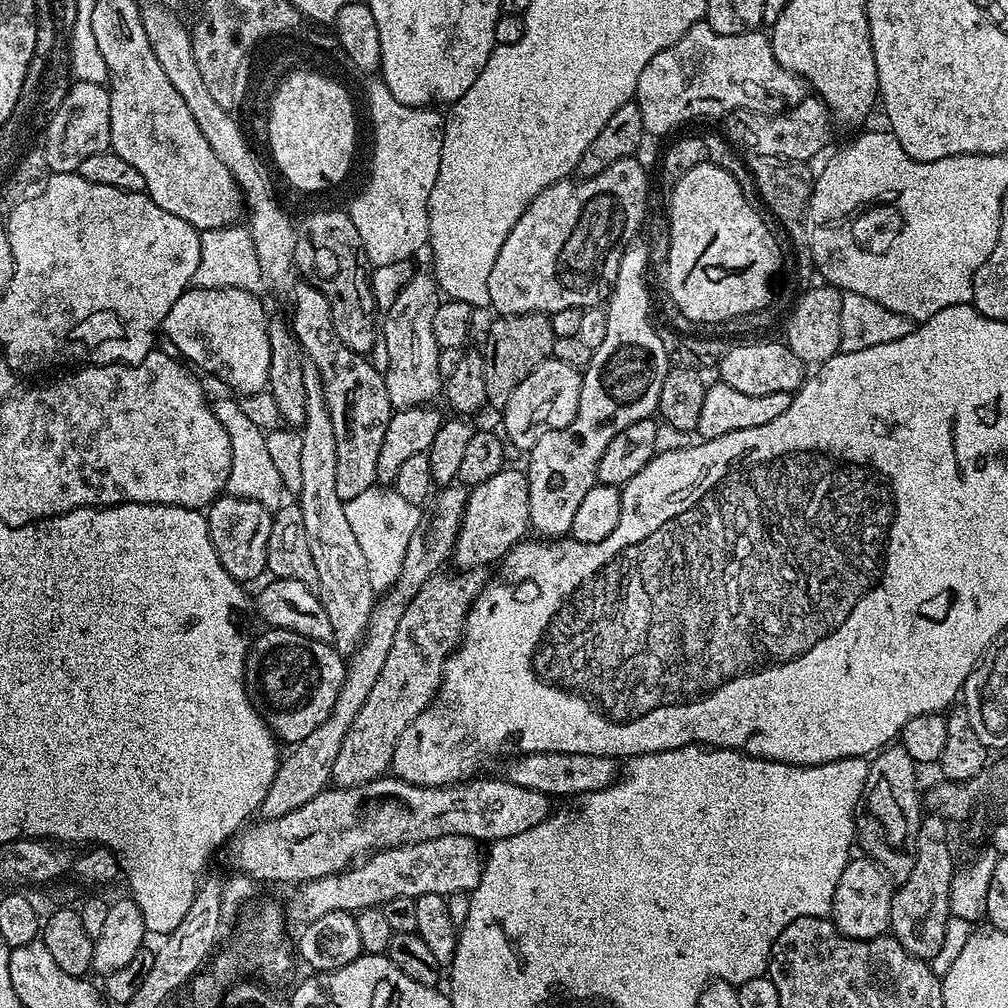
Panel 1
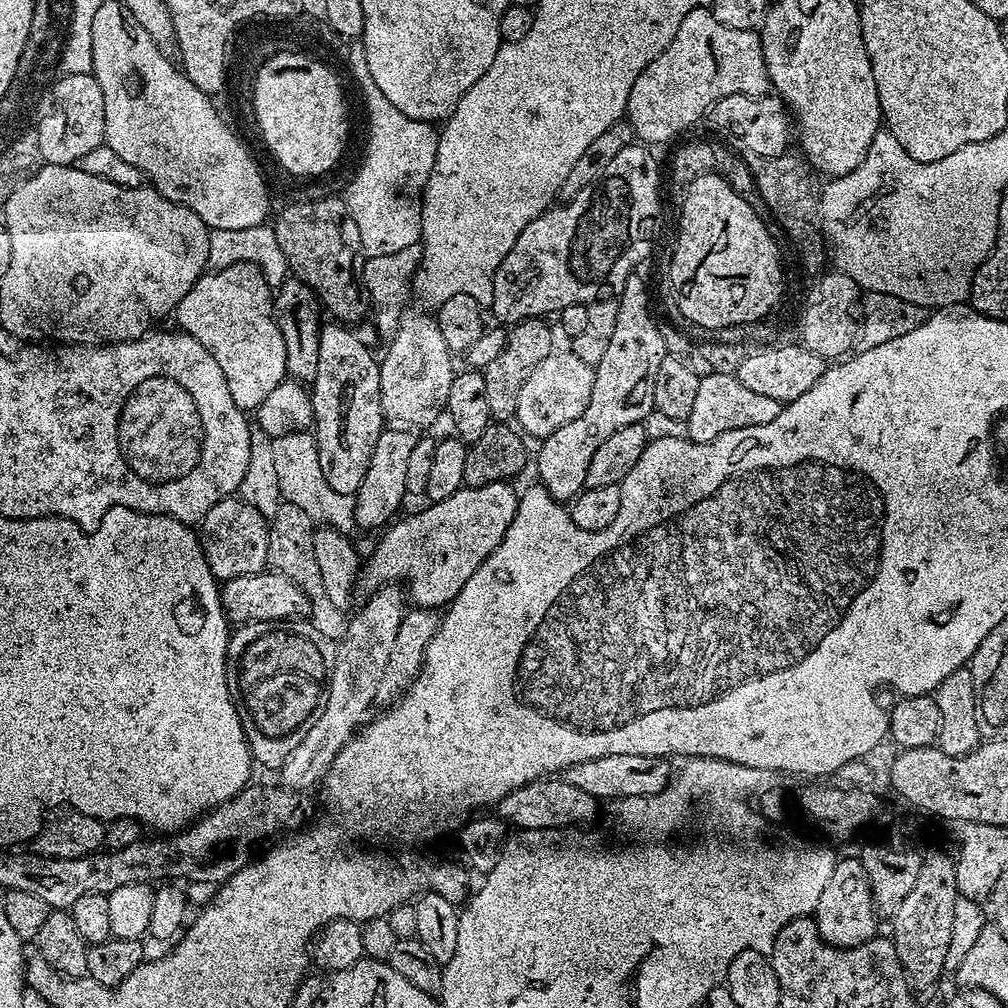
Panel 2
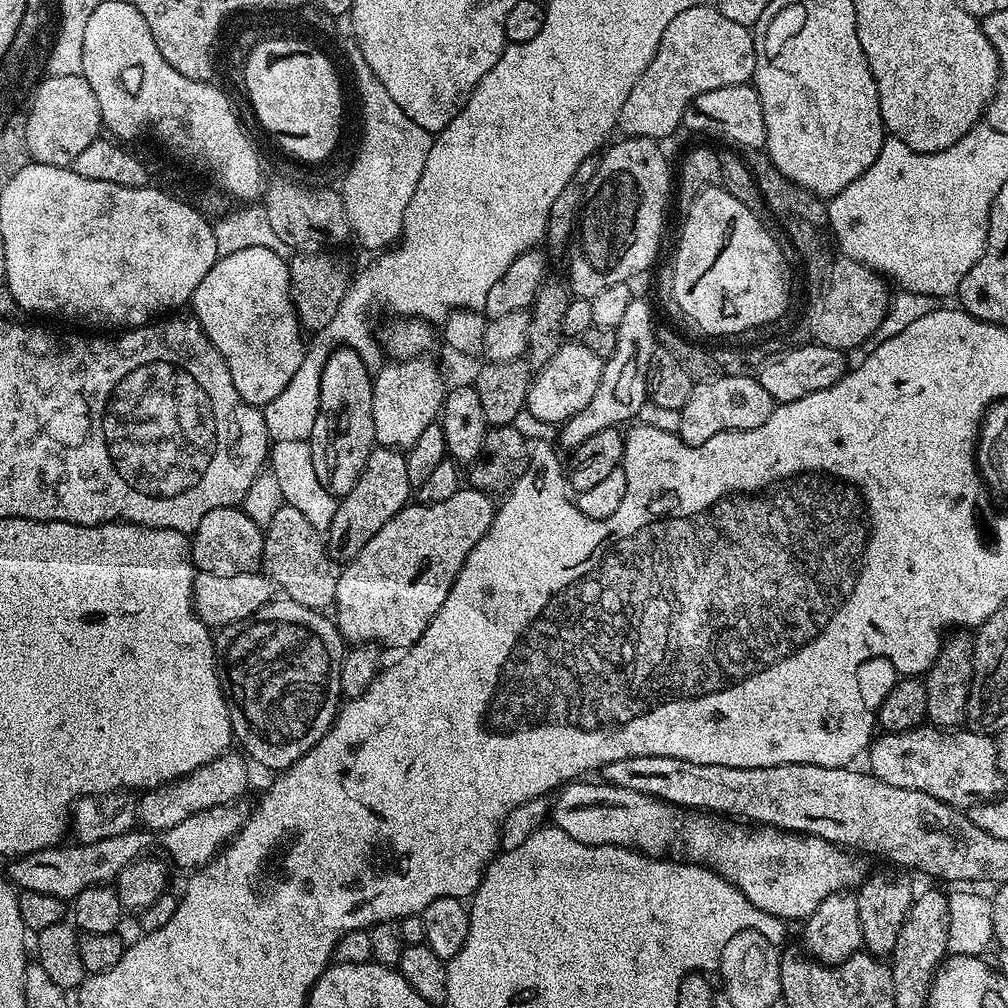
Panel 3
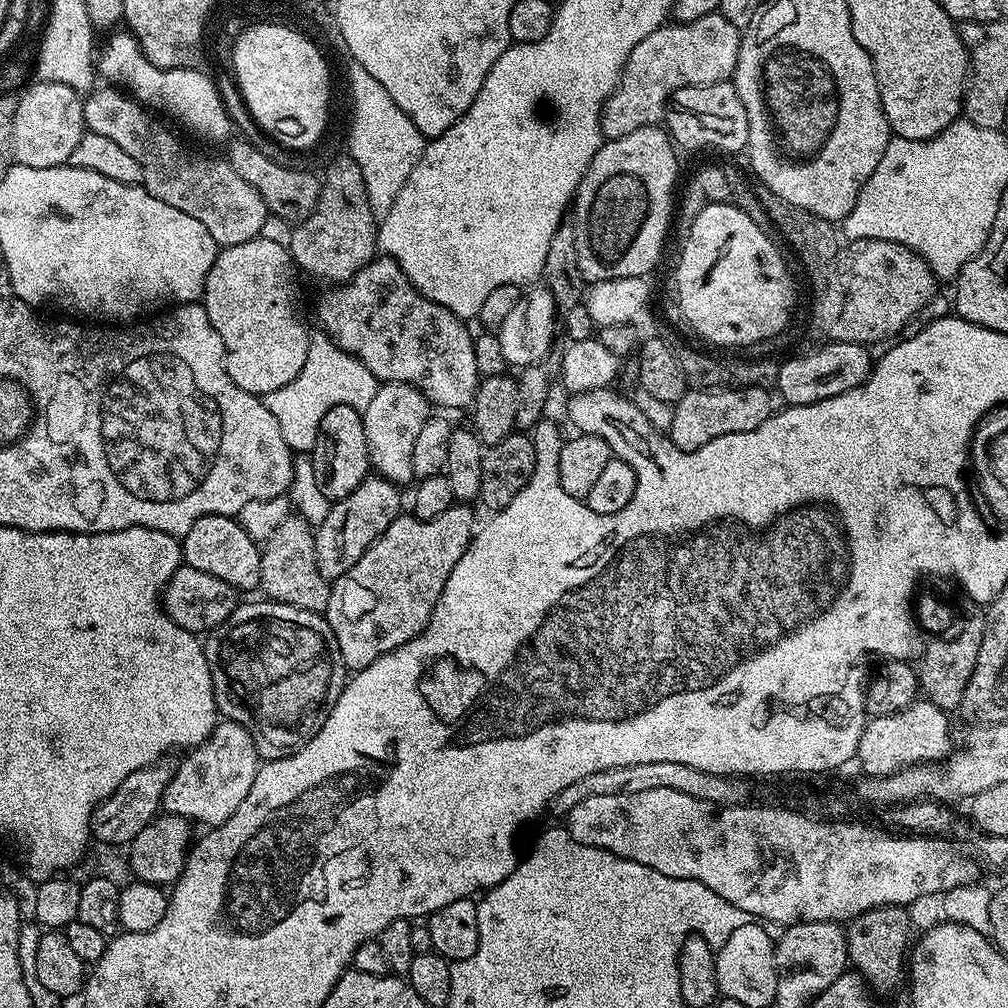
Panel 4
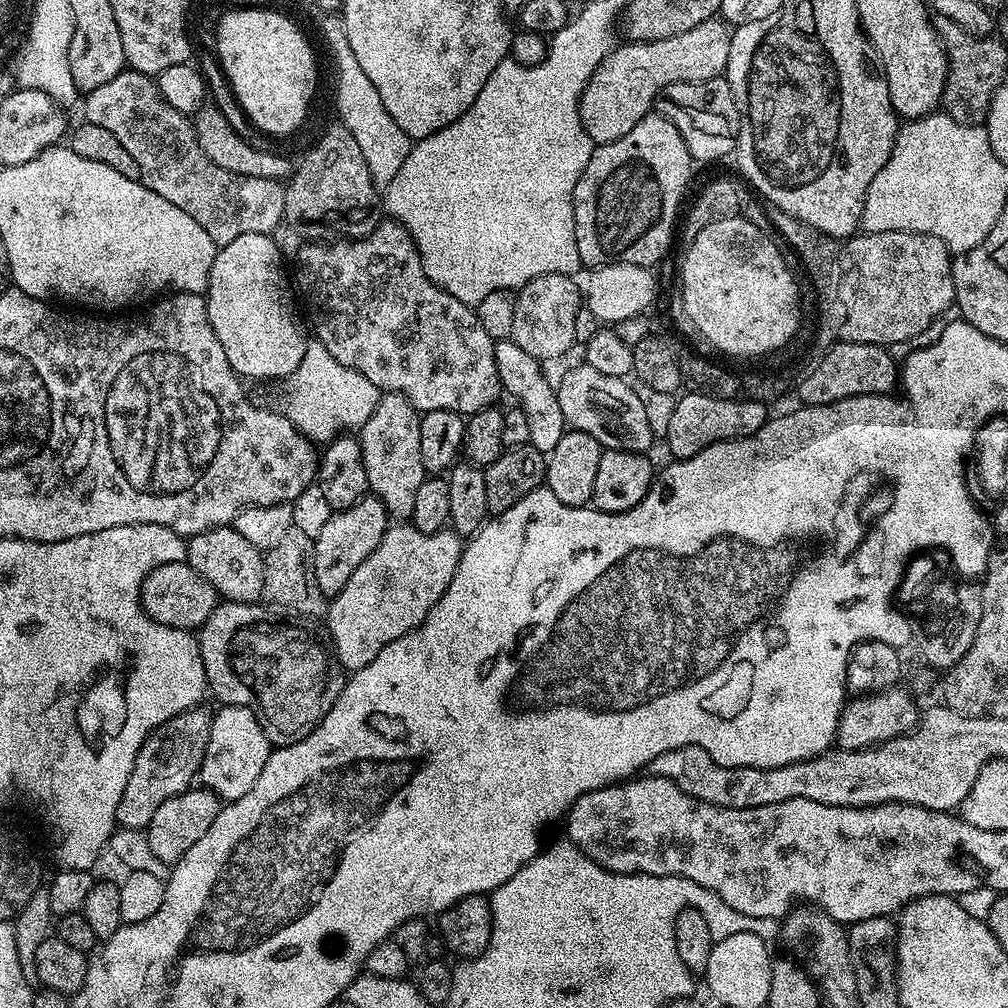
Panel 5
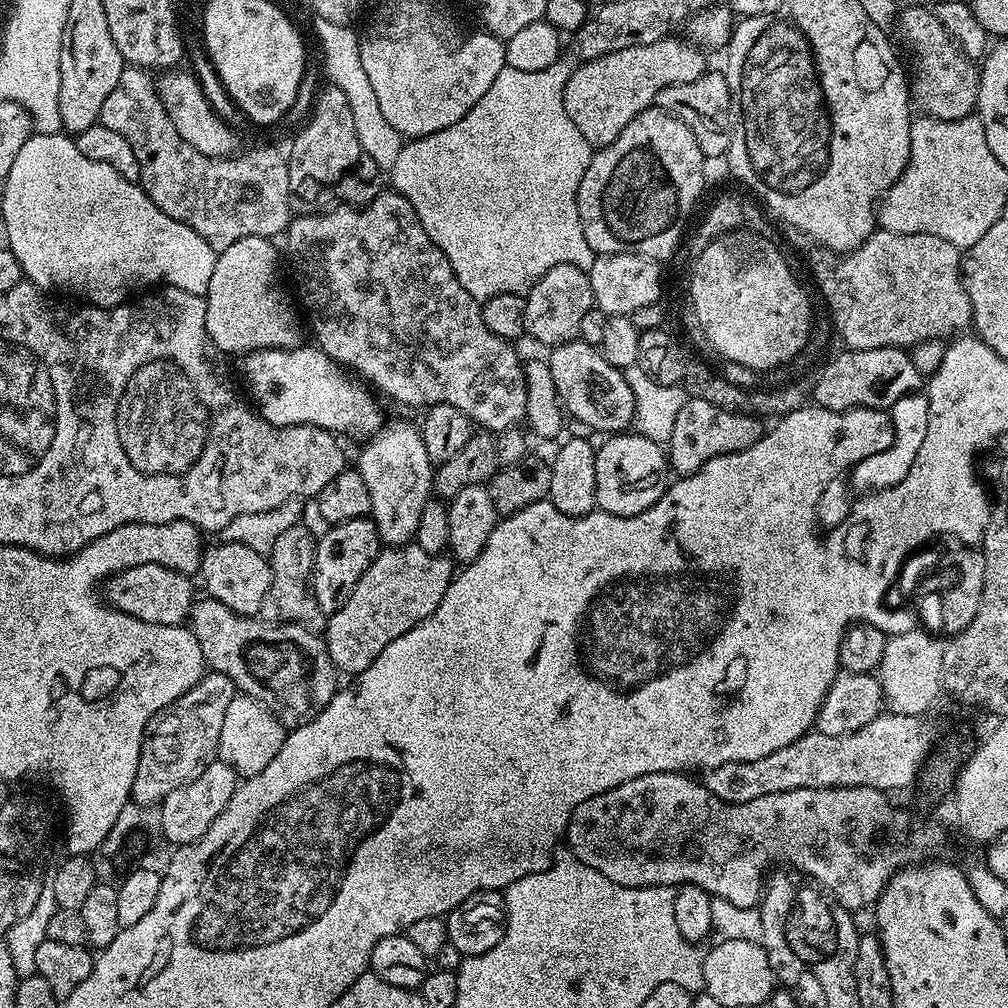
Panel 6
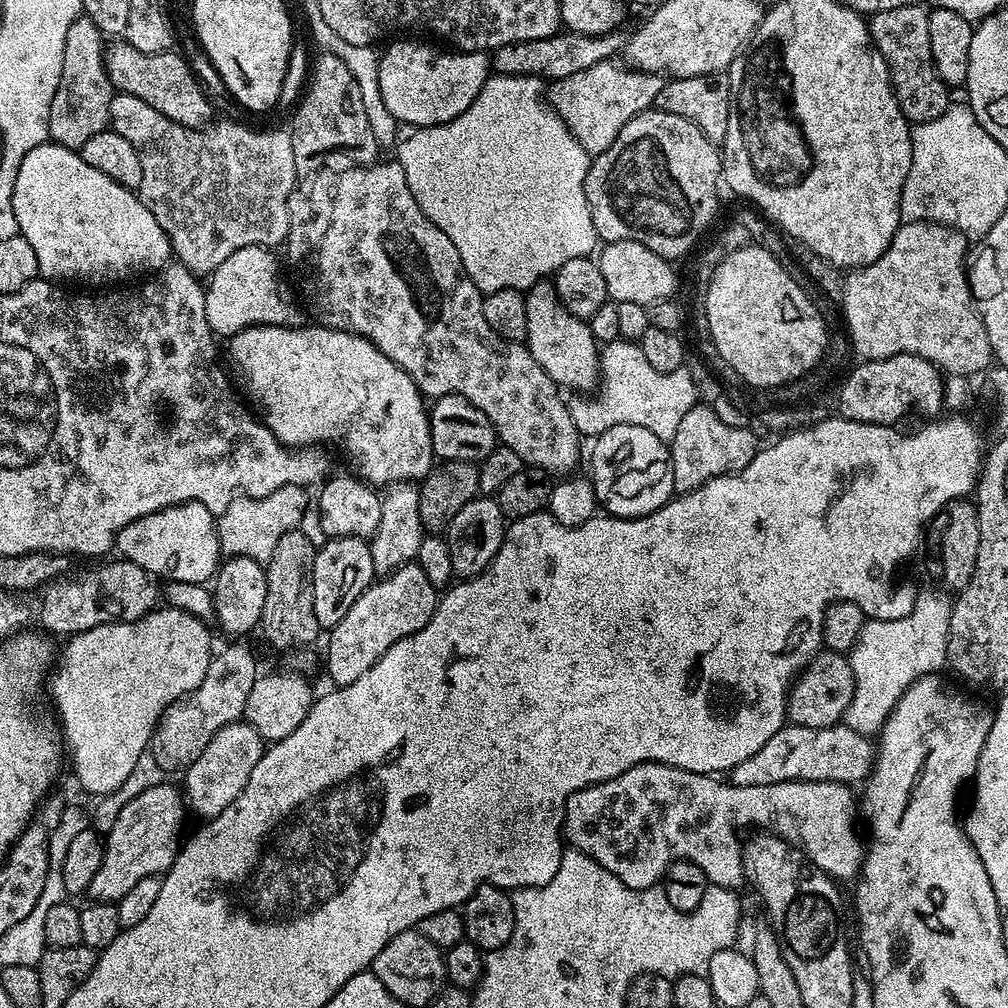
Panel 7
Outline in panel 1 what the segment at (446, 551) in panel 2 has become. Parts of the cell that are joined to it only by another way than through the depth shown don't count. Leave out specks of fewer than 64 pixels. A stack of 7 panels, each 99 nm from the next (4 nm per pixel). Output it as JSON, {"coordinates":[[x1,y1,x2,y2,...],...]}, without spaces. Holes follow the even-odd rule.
{"coordinates":[[505,466,498,474,494,474,494,478,486,478,486,482,475,485,468,495,466,502,466,510,462,518,462,526,460,527,460,537,456,539,456,550,454,553,454,564,457,569,466,568,484,568,488,564,495,565,497,562,503,561,504,555,525,539,526,533,529,531,530,525,530,486,528,485,527,471,520,472,512,466]]}

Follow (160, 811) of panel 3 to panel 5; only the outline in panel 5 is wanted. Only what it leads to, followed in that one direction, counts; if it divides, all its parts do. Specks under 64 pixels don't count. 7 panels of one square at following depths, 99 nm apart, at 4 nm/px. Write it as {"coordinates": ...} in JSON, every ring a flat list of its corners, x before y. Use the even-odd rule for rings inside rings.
{"coordinates":[[221,705,218,710,213,713,207,748,197,777,199,783,219,796,221,801,231,802,254,786,268,761,272,745,249,708]]}

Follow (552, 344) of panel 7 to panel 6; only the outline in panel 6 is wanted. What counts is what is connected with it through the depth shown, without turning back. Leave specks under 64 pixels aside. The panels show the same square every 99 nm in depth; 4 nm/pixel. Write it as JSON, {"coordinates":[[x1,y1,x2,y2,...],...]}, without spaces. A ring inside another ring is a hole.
{"coordinates":[[575,339,553,347,550,358,546,363,554,379,556,393,559,394,561,405,571,419,578,420,586,425,591,431,604,432,603,434,620,434,629,429,629,424,620,424,620,392,624,392,624,400,628,400,628,417,635,419,636,403,634,402,633,390,621,369,616,368,604,357,604,353,597,345,586,343,582,339]]}

